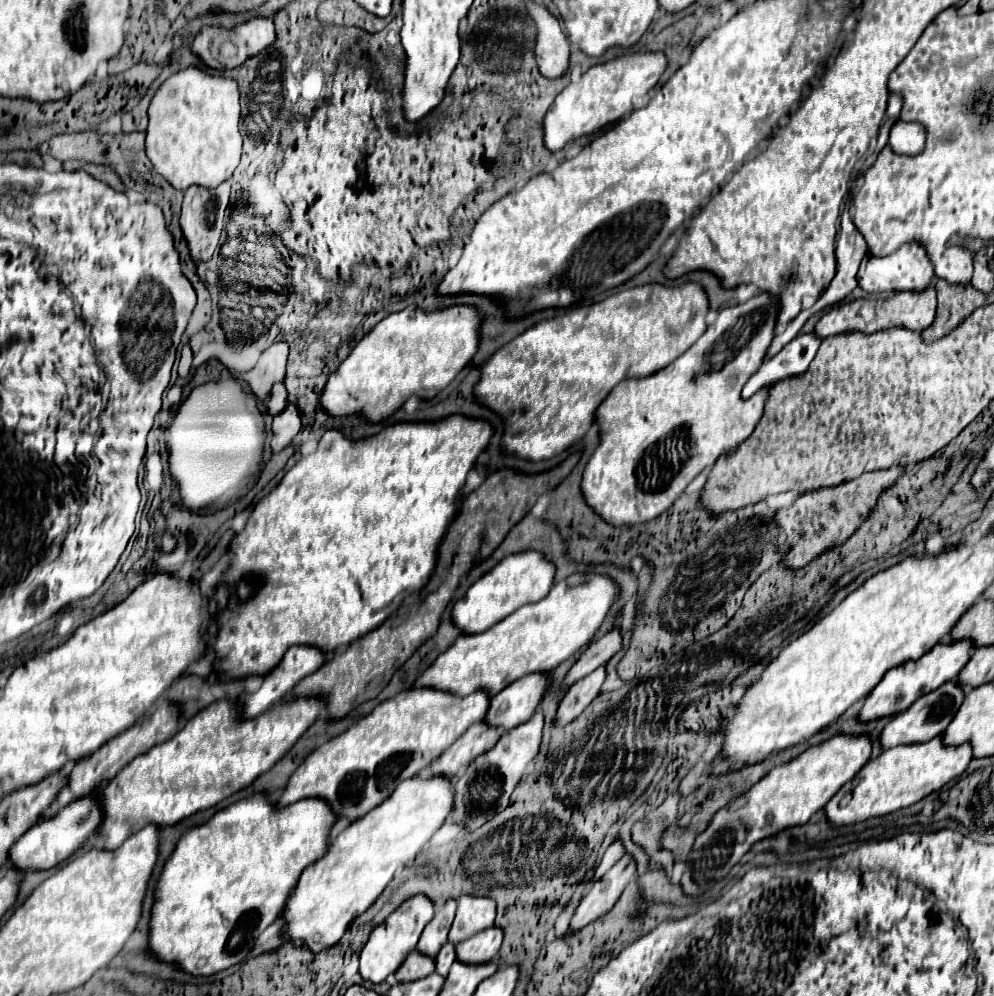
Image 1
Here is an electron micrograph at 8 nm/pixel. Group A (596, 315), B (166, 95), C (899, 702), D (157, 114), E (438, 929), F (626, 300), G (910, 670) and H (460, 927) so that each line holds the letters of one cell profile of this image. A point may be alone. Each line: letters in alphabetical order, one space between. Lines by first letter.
A F
B D
C G
E
H

